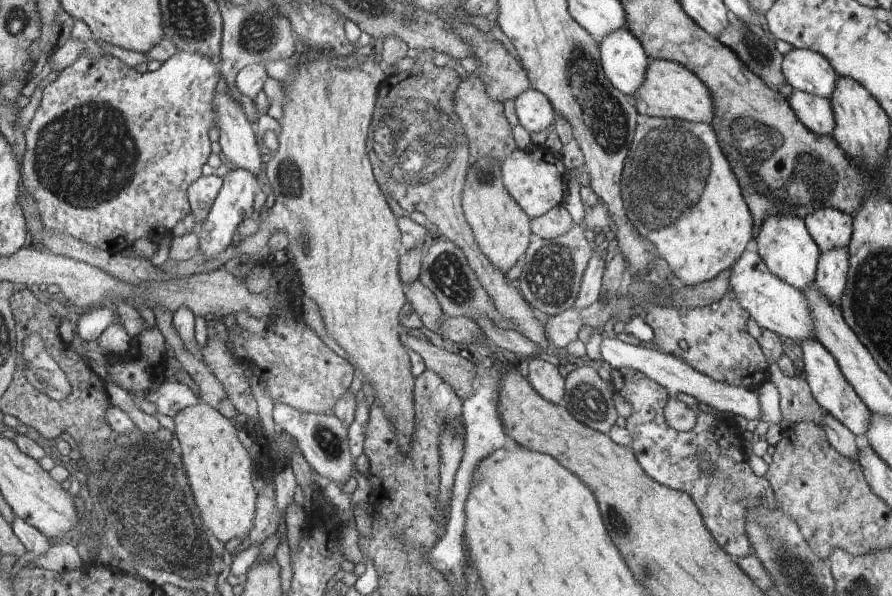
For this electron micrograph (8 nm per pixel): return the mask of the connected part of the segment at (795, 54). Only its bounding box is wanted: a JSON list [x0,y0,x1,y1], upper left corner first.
[782,47,838,98]

